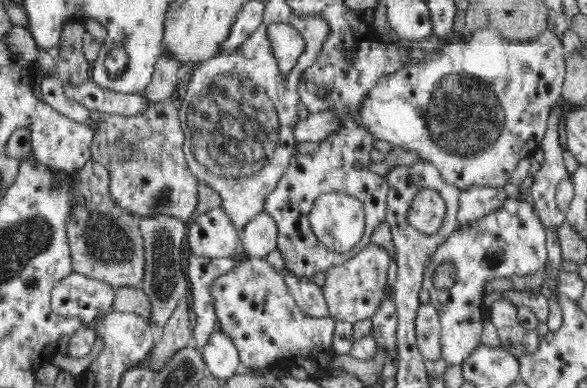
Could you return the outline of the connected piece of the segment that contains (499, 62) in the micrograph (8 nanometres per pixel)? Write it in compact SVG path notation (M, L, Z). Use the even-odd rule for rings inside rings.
M484 27L470 33L462 42L448 42L442 49L431 54L425 54L423 60L414 65L407 65L403 70L381 76L375 86L363 96L362 105L358 111L351 112L351 119L355 119L355 123L358 123L359 127L364 128L376 140L385 140L385 142L395 146L416 150L422 160L432 162L438 168L445 182L454 184L462 191L475 186L503 187L509 182L519 162L527 159L531 152L534 152L542 144L550 110L562 98L562 87L566 76L566 56L564 54L562 39L555 36L549 29L535 39L509 41L497 29Z

